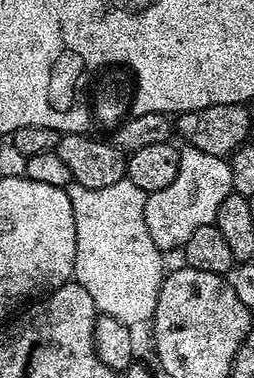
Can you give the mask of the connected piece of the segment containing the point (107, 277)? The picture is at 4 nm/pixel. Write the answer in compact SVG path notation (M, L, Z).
M126 179L109 187L81 187L74 183L66 188L73 207L73 223L77 231L74 280L93 298L96 310L104 317L138 327L152 320L157 295L163 286L164 254L153 243L149 227L145 227L147 193L133 187Z

